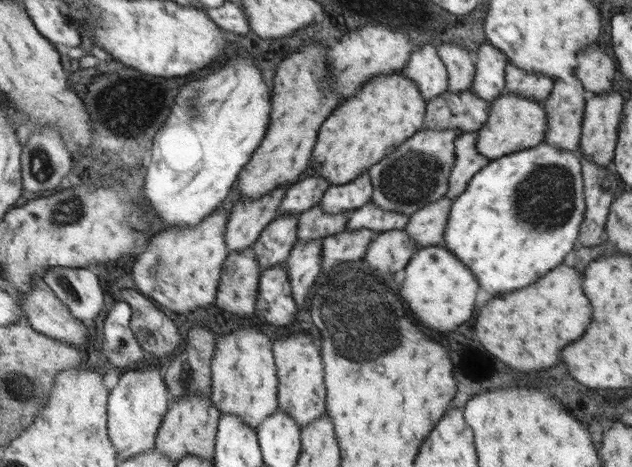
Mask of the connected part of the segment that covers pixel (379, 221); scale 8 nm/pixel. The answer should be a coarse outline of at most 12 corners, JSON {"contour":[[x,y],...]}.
{"contour":[[368,202],[350,213],[346,230],[404,230],[405,213]]}

